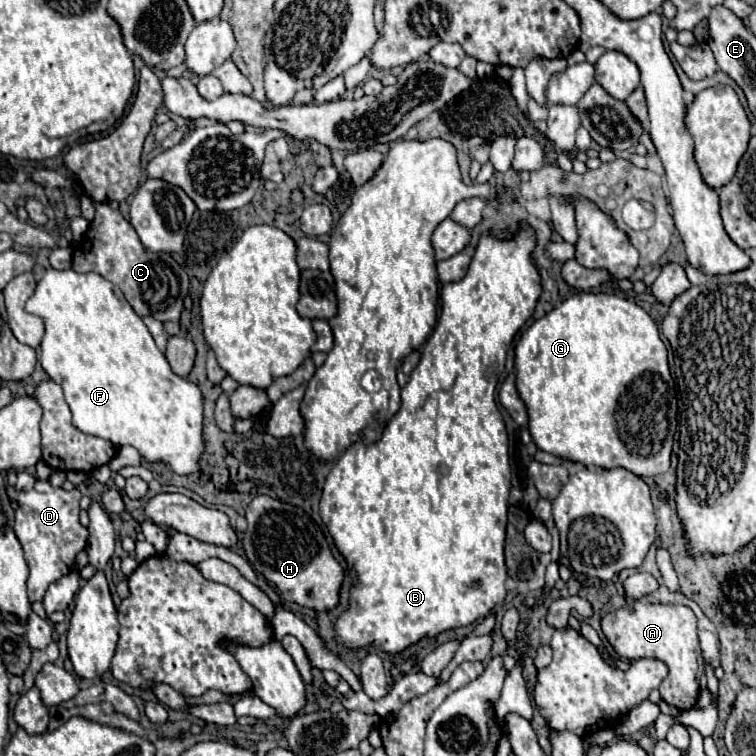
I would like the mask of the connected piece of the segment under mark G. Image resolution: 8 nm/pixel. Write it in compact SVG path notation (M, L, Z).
M575 293L569 299L565 299L557 309L535 321L519 339L517 343L517 393L521 401L527 407L527 429L535 441L535 445L551 455L557 455L559 459L581 463L581 465L595 465L603 469L615 469L623 467L637 477L655 477L669 469L671 465L671 453L673 453L673 441L677 431L677 395L675 395L675 383L669 373L667 363L667 347L659 337L657 323L635 303L621 299L617 295L603 295L603 293Z

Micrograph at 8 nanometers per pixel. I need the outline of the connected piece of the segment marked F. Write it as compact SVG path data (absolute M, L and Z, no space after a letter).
M47 269L43 273L43 277L37 281L37 287L35 287L35 293L27 299L27 305L25 305L25 311L27 313L33 313L33 315L39 315L45 323L45 335L41 339L41 365L43 369L47 371L47 375L59 383L63 387L63 393L65 393L65 399L67 399L67 405L71 407L71 413L73 413L73 425L87 433L87 435L95 435L95 437L101 437L101 439L107 439L111 441L115 447L123 447L123 445L131 445L135 449L139 449L139 453L143 455L143 459L147 461L161 461L161 463L167 463L175 473L179 475L189 475L193 471L197 471L197 465L199 465L199 459L201 459L201 453L203 453L203 395L199 391L199 387L179 375L175 375L165 359L165 355L157 349L151 333L147 331L143 319L131 309L131 305L127 303L127 299L123 297L123 293L111 283L107 281L105 277L97 275L97 273L77 273L73 269L65 269L65 271L57 271L57 269Z

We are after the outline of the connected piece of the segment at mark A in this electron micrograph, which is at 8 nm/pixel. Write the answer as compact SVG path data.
M631 601L619 607L617 611L603 615L601 627L619 657L627 657L629 661L641 657L653 657L667 663L669 675L663 681L663 687L659 689L661 699L665 703L677 707L679 711L687 711L697 703L701 691L697 675L699 675L699 665L703 661L697 639L697 619L689 607Z

